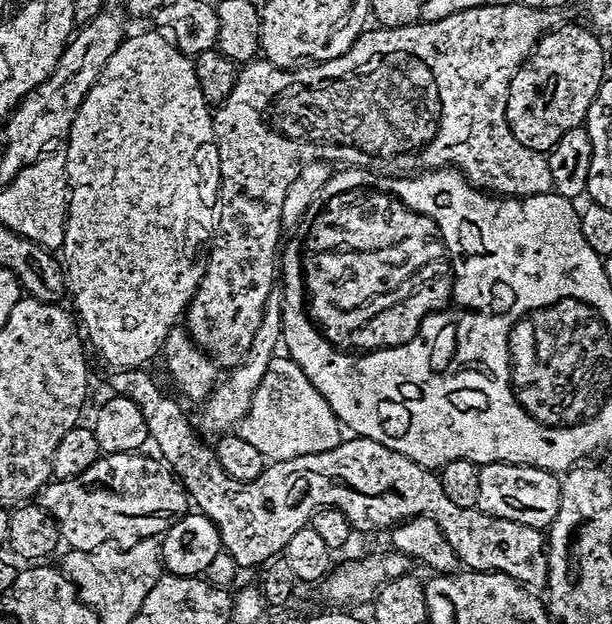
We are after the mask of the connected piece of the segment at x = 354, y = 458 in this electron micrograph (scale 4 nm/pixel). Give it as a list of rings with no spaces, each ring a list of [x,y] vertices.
[[[139,367],[137,369],[120,369],[111,372],[110,385],[115,394],[119,397],[127,397],[132,399],[132,403],[136,403],[136,407],[140,407],[140,415],[144,415],[144,423],[146,424],[146,436],[152,442],[156,448],[162,452],[162,457],[164,460],[170,464],[170,469],[175,473],[176,476],[182,480],[182,485],[184,488],[190,492],[190,497],[195,501],[197,512],[204,514],[211,523],[213,523],[217,529],[220,539],[222,540],[222,548],[225,553],[232,555],[232,559],[240,567],[246,567],[246,565],[254,565],[253,567],[261,567],[270,560],[271,557],[277,557],[282,552],[282,548],[288,543],[288,539],[292,539],[292,535],[296,535],[296,531],[307,528],[310,523],[310,516],[318,509],[339,509],[344,513],[348,519],[351,530],[358,531],[358,529],[363,529],[364,532],[370,533],[373,529],[386,529],[389,530],[391,527],[396,525],[401,525],[403,521],[409,521],[416,517],[429,517],[430,520],[435,521],[440,527],[442,532],[442,539],[449,543],[452,547],[452,551],[456,551],[459,562],[467,570],[470,571],[481,571],[483,573],[503,573],[508,575],[514,581],[519,581],[521,585],[527,587],[535,587],[534,585],[539,585],[539,587],[545,586],[546,583],[546,546],[547,542],[544,540],[543,530],[533,529],[528,527],[524,523],[516,523],[515,521],[509,521],[508,519],[500,519],[499,517],[493,517],[487,513],[481,513],[479,509],[465,509],[464,507],[456,507],[456,503],[452,503],[452,499],[448,499],[448,495],[444,495],[444,487],[442,486],[441,476],[435,470],[425,469],[420,463],[416,463],[412,459],[408,459],[404,455],[400,455],[396,451],[392,451],[388,447],[384,447],[384,443],[376,443],[376,439],[368,439],[367,437],[360,437],[357,435],[347,436],[343,441],[340,442],[334,449],[329,449],[328,451],[320,451],[316,455],[300,455],[296,459],[284,459],[283,461],[272,461],[267,464],[264,471],[260,471],[260,475],[256,475],[256,479],[251,481],[237,481],[232,479],[232,475],[228,475],[228,471],[224,471],[224,467],[220,467],[218,462],[218,457],[214,453],[213,448],[208,444],[205,445],[201,441],[203,438],[200,436],[199,430],[195,428],[190,421],[186,418],[186,413],[182,410],[183,402],[179,400],[177,396],[169,397],[160,386],[154,382],[154,377],[149,373],[149,368]]]

